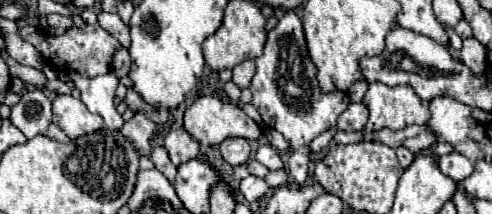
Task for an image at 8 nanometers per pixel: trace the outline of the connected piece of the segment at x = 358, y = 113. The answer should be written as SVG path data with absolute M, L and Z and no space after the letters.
M351 103L337 119L337 131L363 131L369 111L363 103Z

